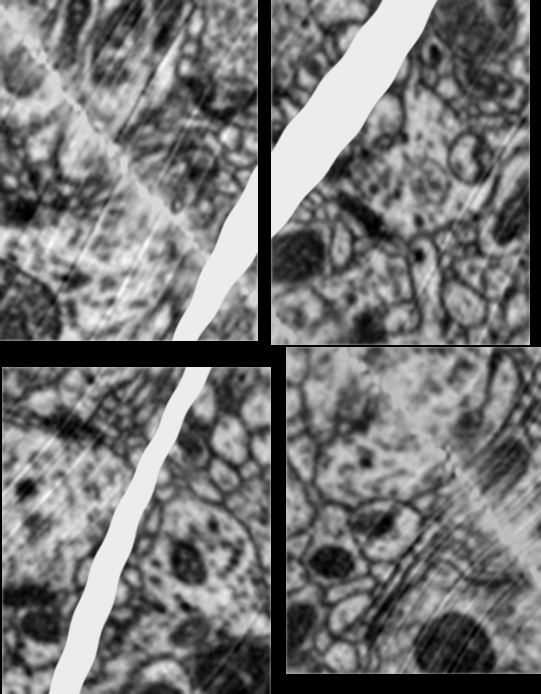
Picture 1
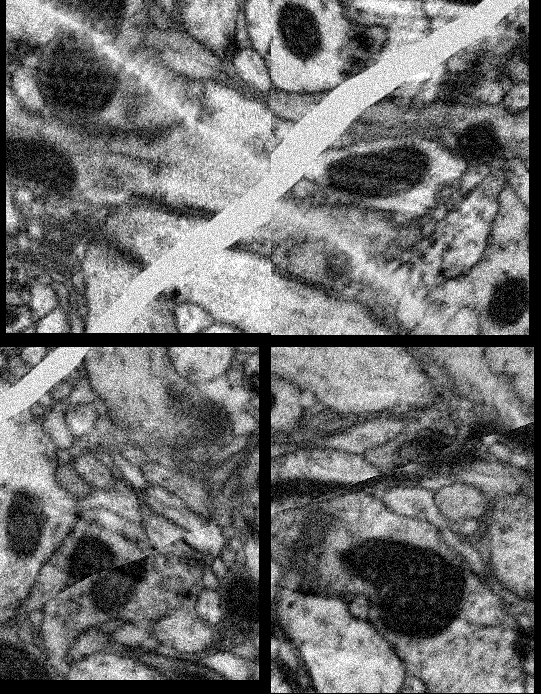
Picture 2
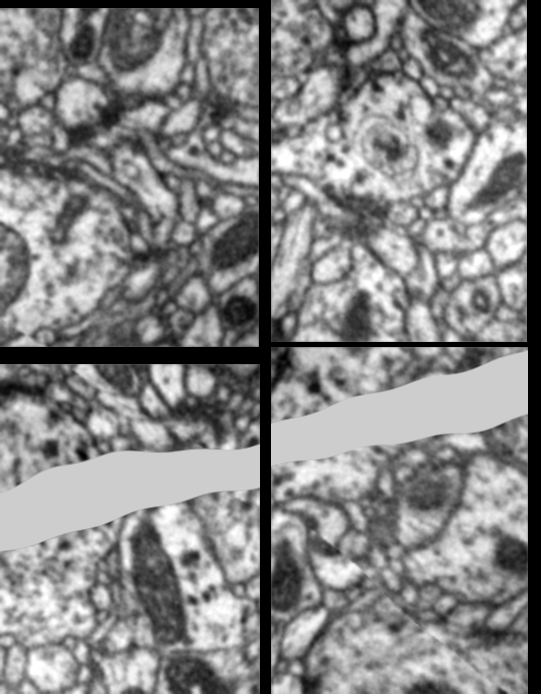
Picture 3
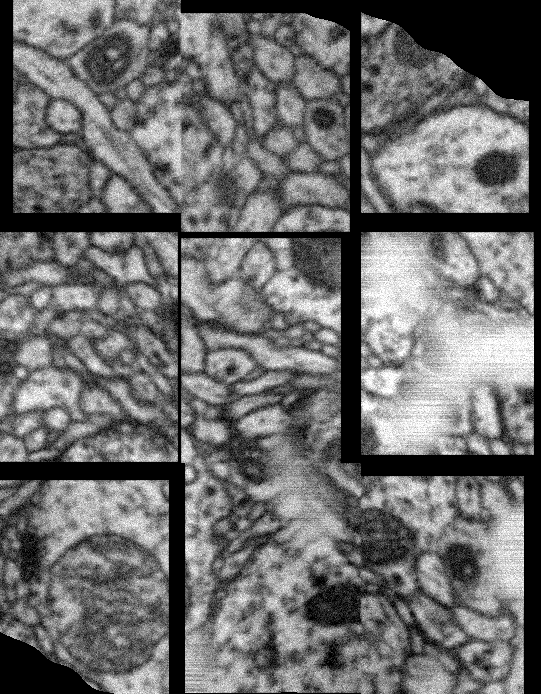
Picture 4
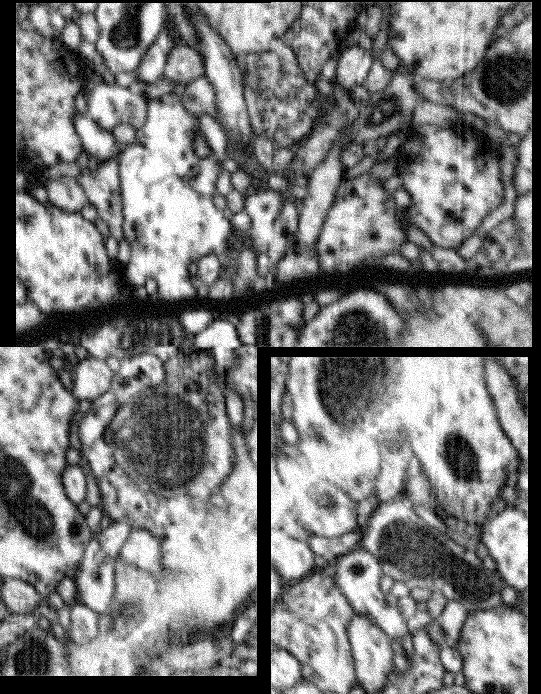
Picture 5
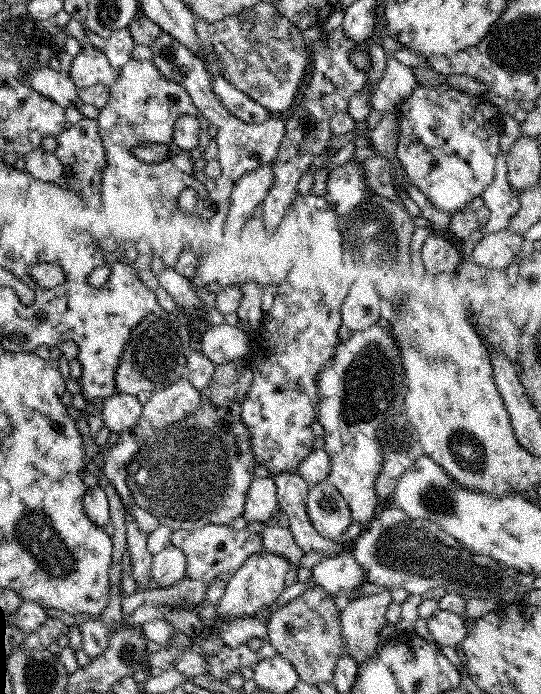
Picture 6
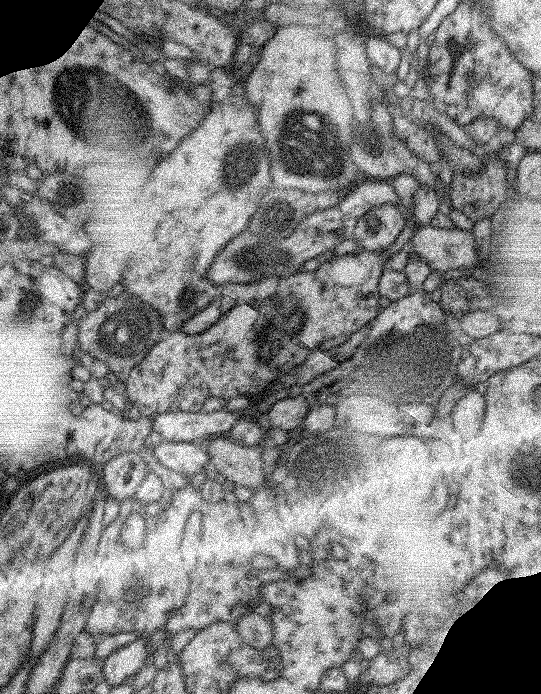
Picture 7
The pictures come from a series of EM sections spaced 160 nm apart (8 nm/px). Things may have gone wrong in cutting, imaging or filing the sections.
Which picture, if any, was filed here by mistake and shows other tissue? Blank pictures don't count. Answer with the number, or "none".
2

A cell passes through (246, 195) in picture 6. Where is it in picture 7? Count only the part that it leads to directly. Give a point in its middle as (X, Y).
(188, 458)

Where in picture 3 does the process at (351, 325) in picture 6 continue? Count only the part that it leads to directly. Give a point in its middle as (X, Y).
(332, 267)

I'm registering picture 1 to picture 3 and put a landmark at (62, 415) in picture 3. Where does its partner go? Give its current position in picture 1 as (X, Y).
(103, 446)

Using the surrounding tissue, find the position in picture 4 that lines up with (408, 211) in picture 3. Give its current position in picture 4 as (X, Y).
(239, 169)

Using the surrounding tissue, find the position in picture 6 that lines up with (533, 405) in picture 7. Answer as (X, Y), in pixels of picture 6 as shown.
(65, 553)

